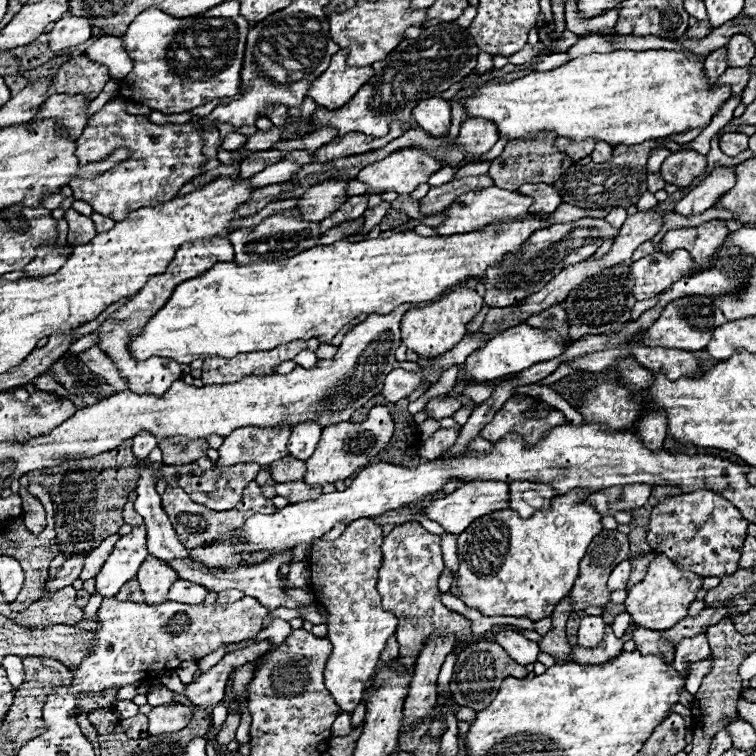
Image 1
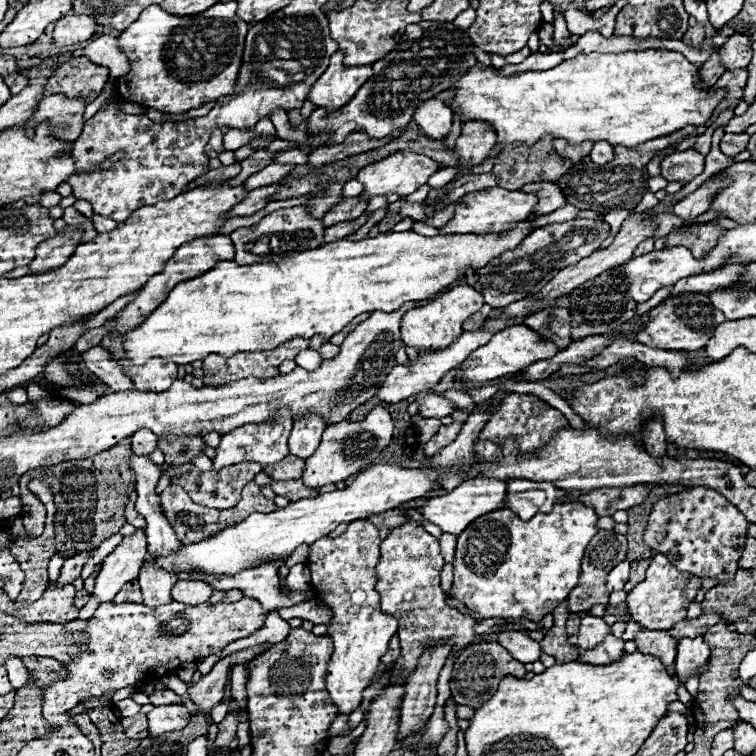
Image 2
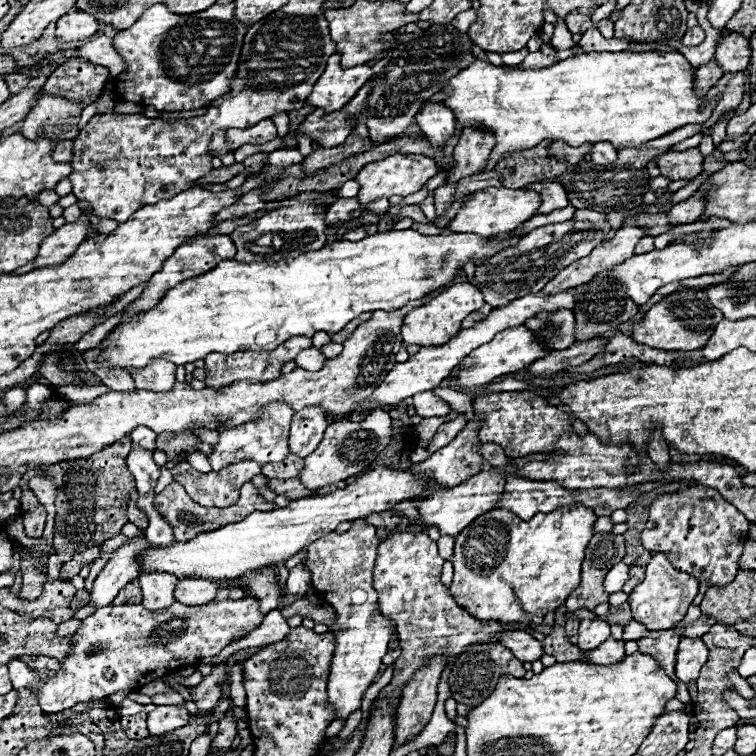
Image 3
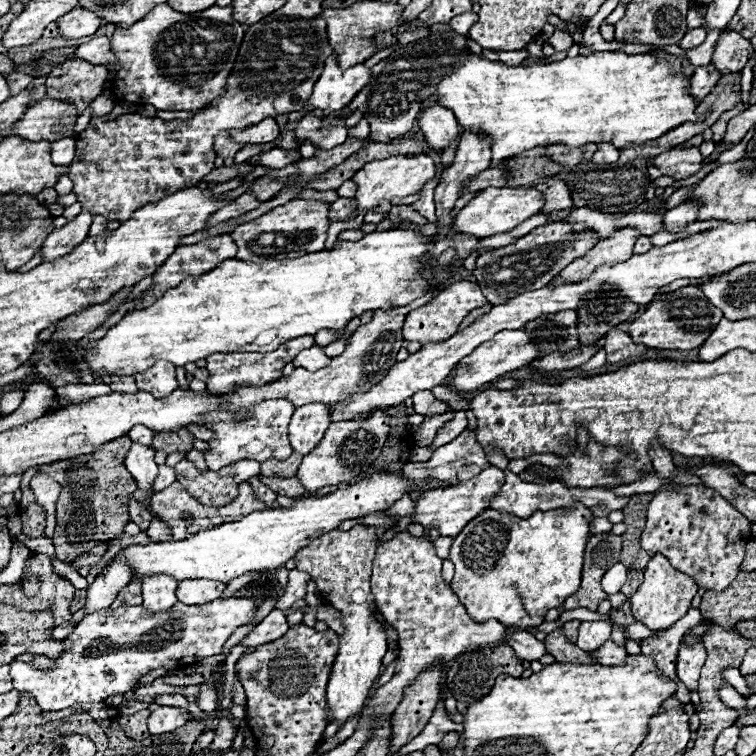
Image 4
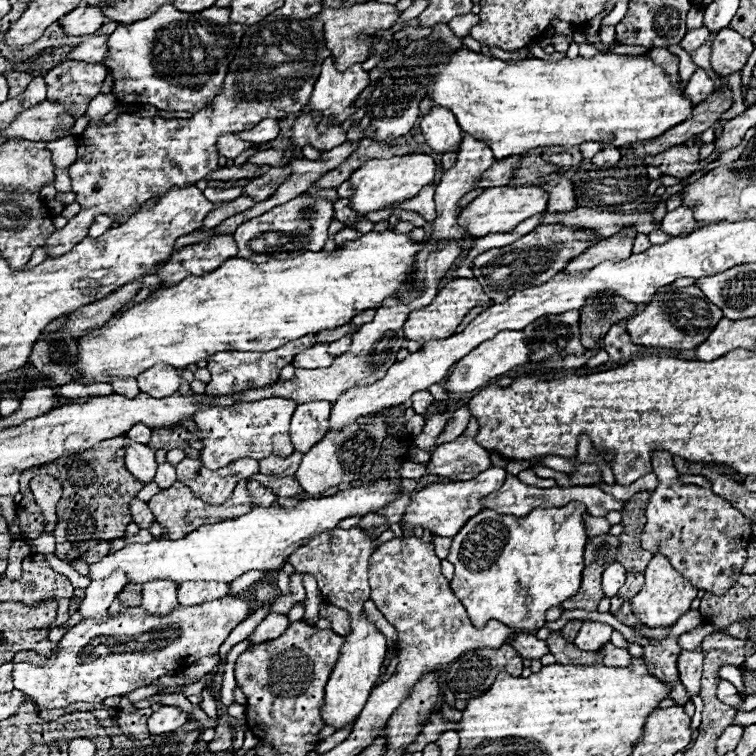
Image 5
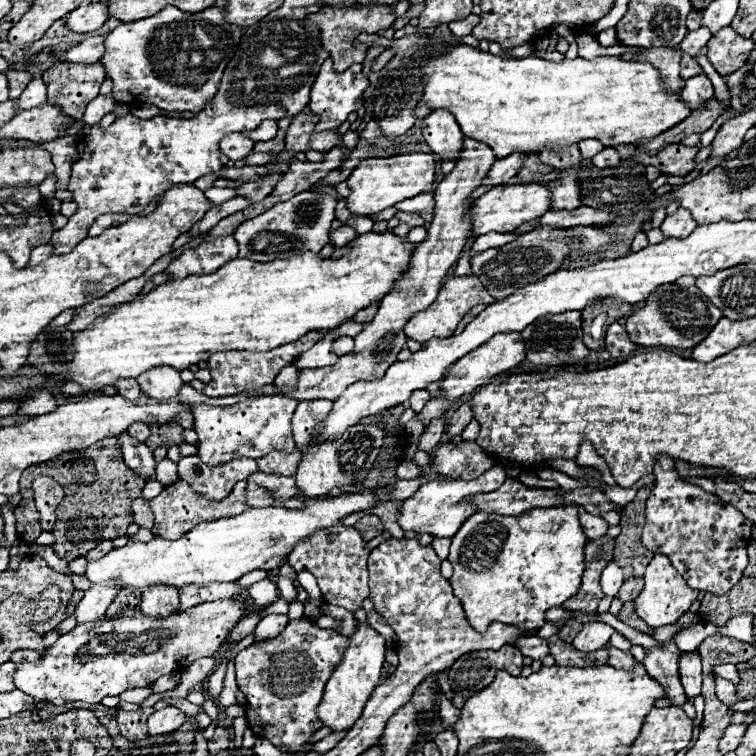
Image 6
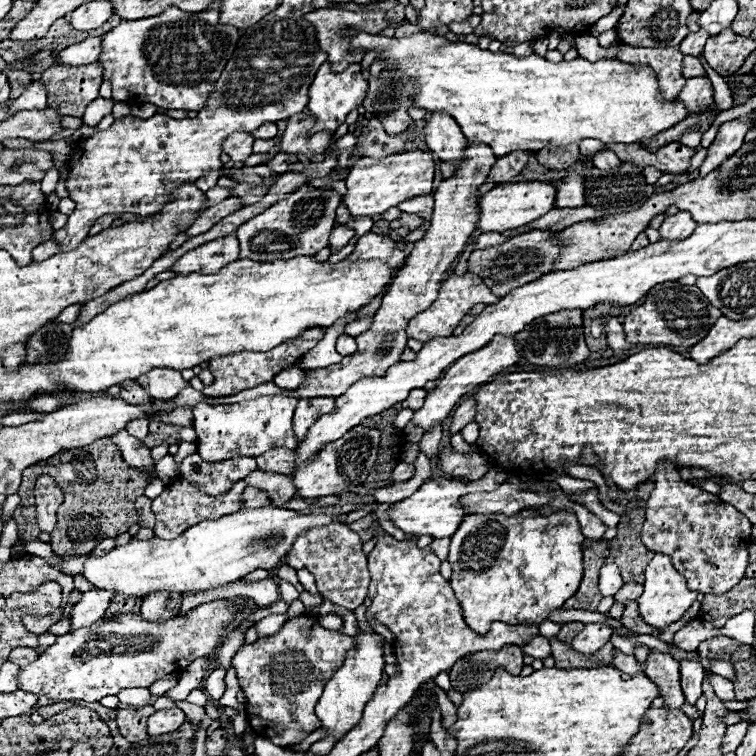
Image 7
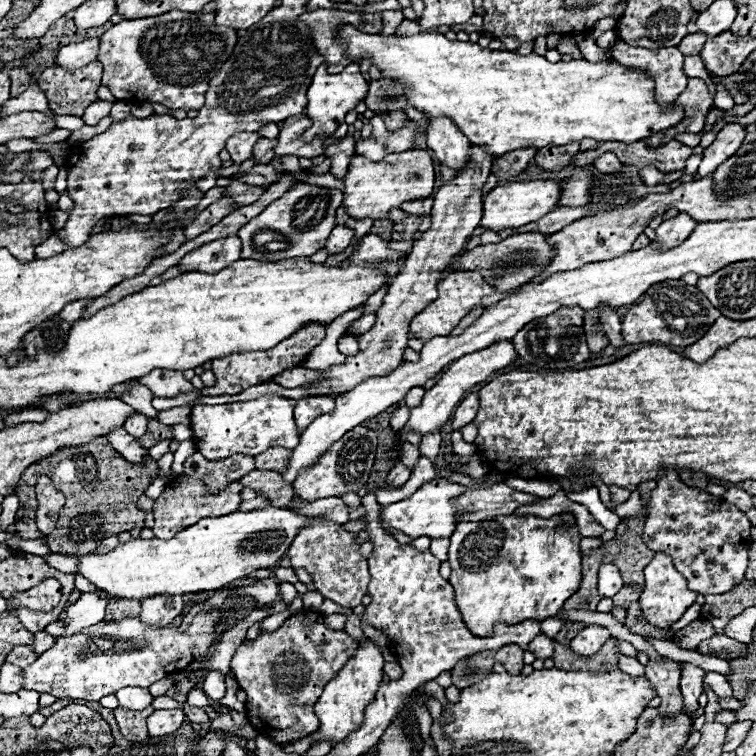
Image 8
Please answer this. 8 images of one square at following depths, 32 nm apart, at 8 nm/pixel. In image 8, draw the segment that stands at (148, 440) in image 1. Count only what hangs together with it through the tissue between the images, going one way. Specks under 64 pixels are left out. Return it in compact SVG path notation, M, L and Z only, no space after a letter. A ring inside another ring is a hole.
M134 414L126 420L124 428L128 434L132 434L134 438L142 438L146 434L146 426L148 426L148 418L142 414Z

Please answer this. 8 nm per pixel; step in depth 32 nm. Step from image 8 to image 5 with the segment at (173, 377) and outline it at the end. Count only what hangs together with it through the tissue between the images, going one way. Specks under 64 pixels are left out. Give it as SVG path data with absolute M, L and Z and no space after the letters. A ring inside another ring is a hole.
M160 362L142 372L142 376L136 376L138 386L142 392L154 396L154 398L166 398L170 394L174 394L180 386L180 378L176 374L176 368L170 368L170 364Z

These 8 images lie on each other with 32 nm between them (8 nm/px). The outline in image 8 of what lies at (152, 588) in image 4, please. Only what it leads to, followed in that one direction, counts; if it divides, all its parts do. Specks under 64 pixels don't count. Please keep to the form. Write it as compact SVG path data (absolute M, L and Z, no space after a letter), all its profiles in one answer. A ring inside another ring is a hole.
M150 596L150 600L142 600L140 620L154 626L166 626L182 614L182 606L182 596Z

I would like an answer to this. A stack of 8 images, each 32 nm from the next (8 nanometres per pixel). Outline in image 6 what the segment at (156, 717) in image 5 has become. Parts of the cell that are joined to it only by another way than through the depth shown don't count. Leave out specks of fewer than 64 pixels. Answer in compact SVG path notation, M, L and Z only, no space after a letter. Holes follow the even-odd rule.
M166 706L162 710L156 710L150 718L148 718L148 732L152 736L158 734L168 734L178 730L182 724L186 722L186 714L174 706Z

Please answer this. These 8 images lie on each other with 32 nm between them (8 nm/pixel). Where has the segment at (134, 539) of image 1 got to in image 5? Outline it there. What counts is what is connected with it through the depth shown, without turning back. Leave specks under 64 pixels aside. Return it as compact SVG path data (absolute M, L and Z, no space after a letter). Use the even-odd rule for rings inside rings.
M112 572L106 580L90 582L78 612L82 614L82 618L90 618L94 614L106 614L108 606L114 602L114 598L124 586L126 586L126 576L122 576L122 572Z

